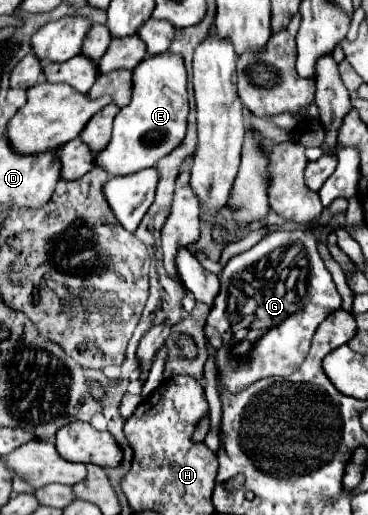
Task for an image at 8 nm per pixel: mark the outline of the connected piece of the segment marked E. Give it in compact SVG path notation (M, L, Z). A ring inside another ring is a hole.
M162 52L160 56L146 56L134 68L132 102L124 106L114 118L112 140L106 150L96 154L96 166L104 168L110 176L128 176L144 168L156 166L156 162L168 156L186 136L188 118L188 92L186 92L186 68L180 54Z

